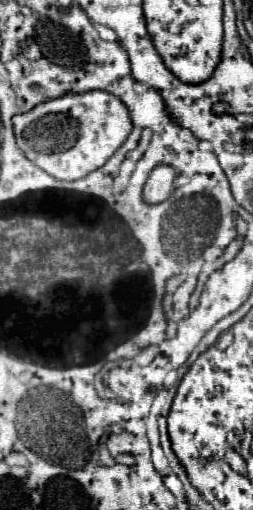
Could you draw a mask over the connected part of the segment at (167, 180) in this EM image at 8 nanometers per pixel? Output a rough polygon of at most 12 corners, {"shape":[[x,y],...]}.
{"shape":[[152,169],[146,185],[146,203],[160,203],[174,189],[176,169]]}

